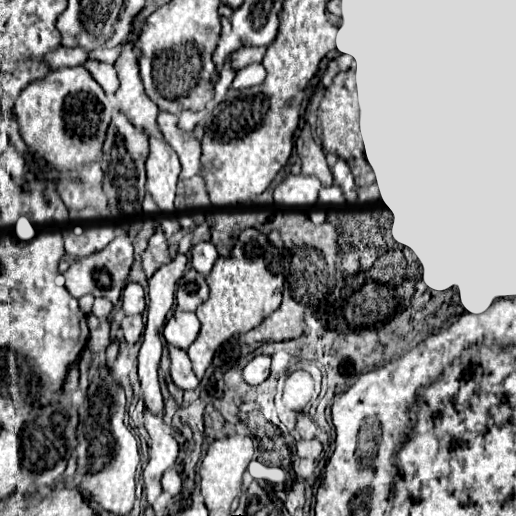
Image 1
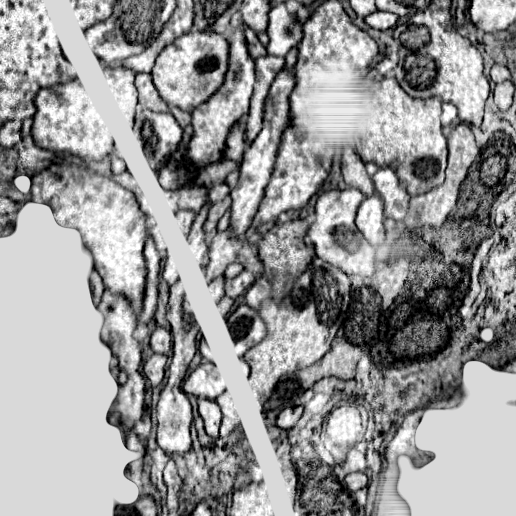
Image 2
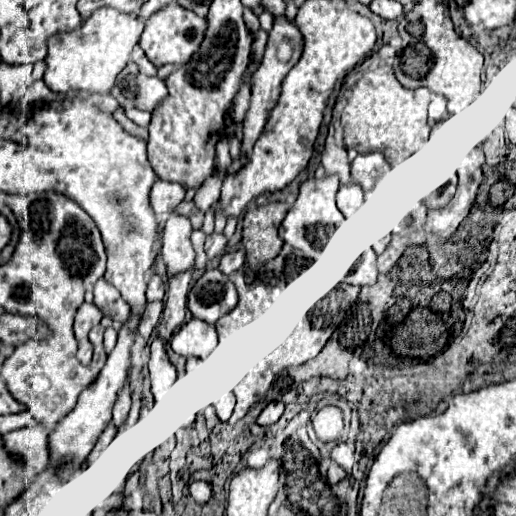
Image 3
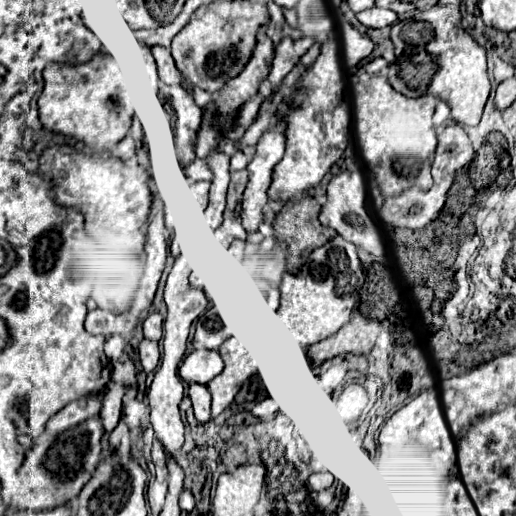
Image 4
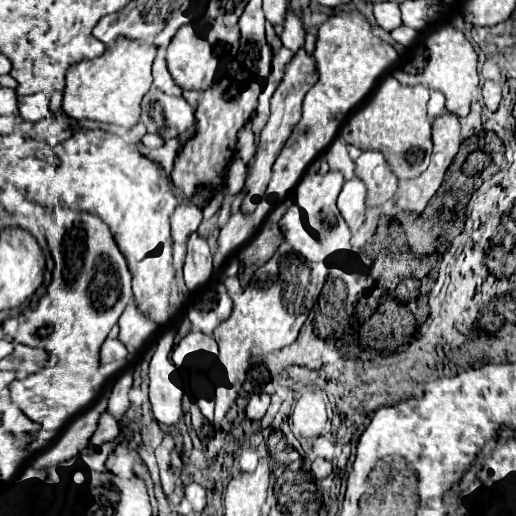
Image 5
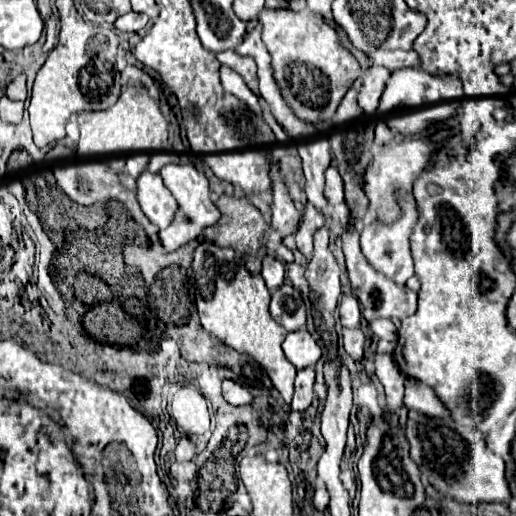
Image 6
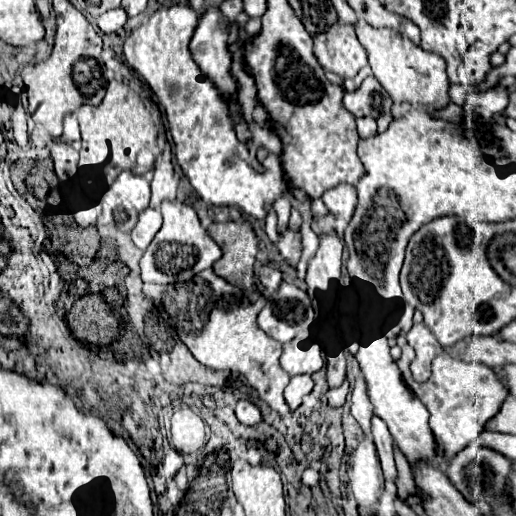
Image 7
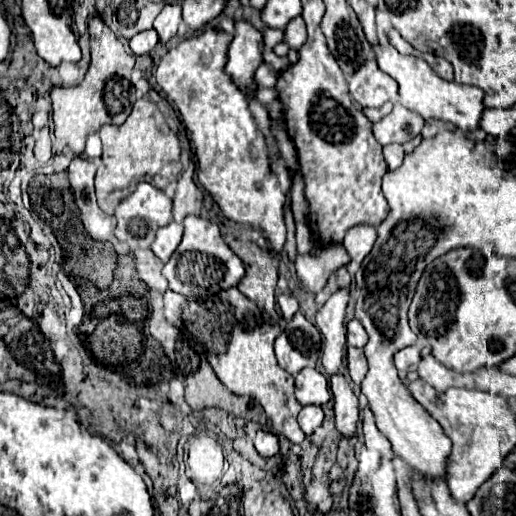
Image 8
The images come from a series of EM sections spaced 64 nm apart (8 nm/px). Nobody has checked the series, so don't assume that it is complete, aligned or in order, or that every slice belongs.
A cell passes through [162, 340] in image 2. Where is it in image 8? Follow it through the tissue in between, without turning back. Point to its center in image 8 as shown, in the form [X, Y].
[356, 337]

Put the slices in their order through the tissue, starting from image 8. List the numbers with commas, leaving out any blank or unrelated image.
8, 7, 3, 5, 2, 4, 6, 1

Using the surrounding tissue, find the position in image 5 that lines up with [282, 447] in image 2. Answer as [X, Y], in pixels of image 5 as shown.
[256, 437]

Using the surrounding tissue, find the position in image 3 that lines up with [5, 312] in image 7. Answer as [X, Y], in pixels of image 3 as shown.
[511, 330]

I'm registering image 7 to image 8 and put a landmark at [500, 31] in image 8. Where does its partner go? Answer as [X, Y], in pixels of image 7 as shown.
[463, 0]

